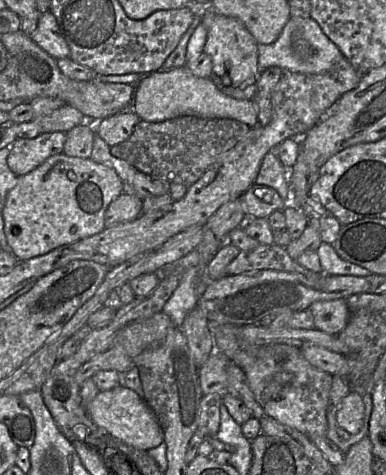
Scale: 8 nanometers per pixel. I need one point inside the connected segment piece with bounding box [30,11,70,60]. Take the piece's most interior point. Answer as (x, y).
(47, 35)

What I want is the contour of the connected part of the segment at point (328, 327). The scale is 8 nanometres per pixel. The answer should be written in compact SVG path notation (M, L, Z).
M346 299L316 301L308 310L314 318L314 329L329 335L338 335L349 320Z

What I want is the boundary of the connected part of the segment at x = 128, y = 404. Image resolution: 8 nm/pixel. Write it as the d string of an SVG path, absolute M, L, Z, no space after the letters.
M123 385L100 391L85 410L96 425L126 445L147 451L164 442L163 429L153 410L134 390Z

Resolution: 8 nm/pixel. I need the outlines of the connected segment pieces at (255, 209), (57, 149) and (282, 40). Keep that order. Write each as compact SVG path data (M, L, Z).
M256 183L240 200L247 218L267 218L274 211L283 210L287 204L275 189Z
M41 133L32 139L17 138L9 147L7 165L17 176L23 176L53 155L63 152L66 133Z
M291 17L274 43L258 44L257 47L258 65L262 71L276 66L285 72L320 74L329 71L345 58L312 17L306 19Z

